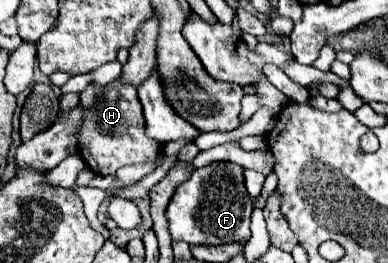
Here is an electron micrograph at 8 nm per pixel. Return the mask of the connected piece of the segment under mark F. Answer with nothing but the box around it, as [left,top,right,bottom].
[166,162,252,246]

